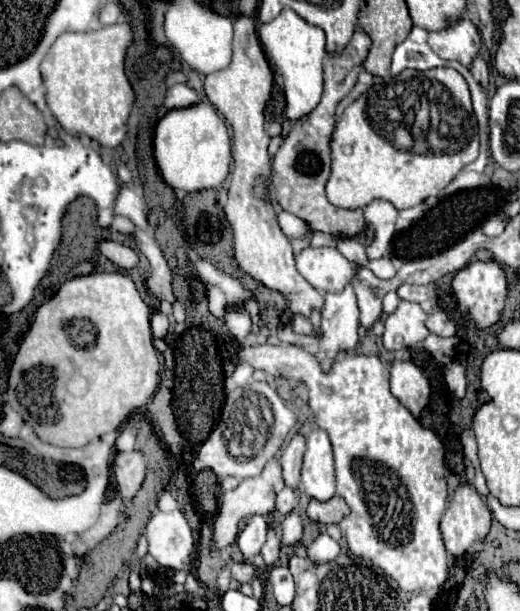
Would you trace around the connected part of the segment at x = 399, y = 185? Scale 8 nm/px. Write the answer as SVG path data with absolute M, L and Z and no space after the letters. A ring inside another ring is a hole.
M433 68L427 72L419 72L419 70L403 70L403 74L395 76L395 82L389 84L375 84L371 90L367 90L363 96L359 96L357 100L353 100L343 116L337 120L333 136L331 136L331 176L327 180L327 198L333 206L337 208L357 208L357 210L365 210L373 200L387 200L391 202L397 210L405 210L405 208L413 208L421 202L425 202L431 196L437 196L443 188L447 188L447 184L459 174L459 170L467 164L471 164L477 156L479 156L479 136L477 136L477 120L471 108L471 96L469 96L469 88L465 78L453 70L453 68Z

